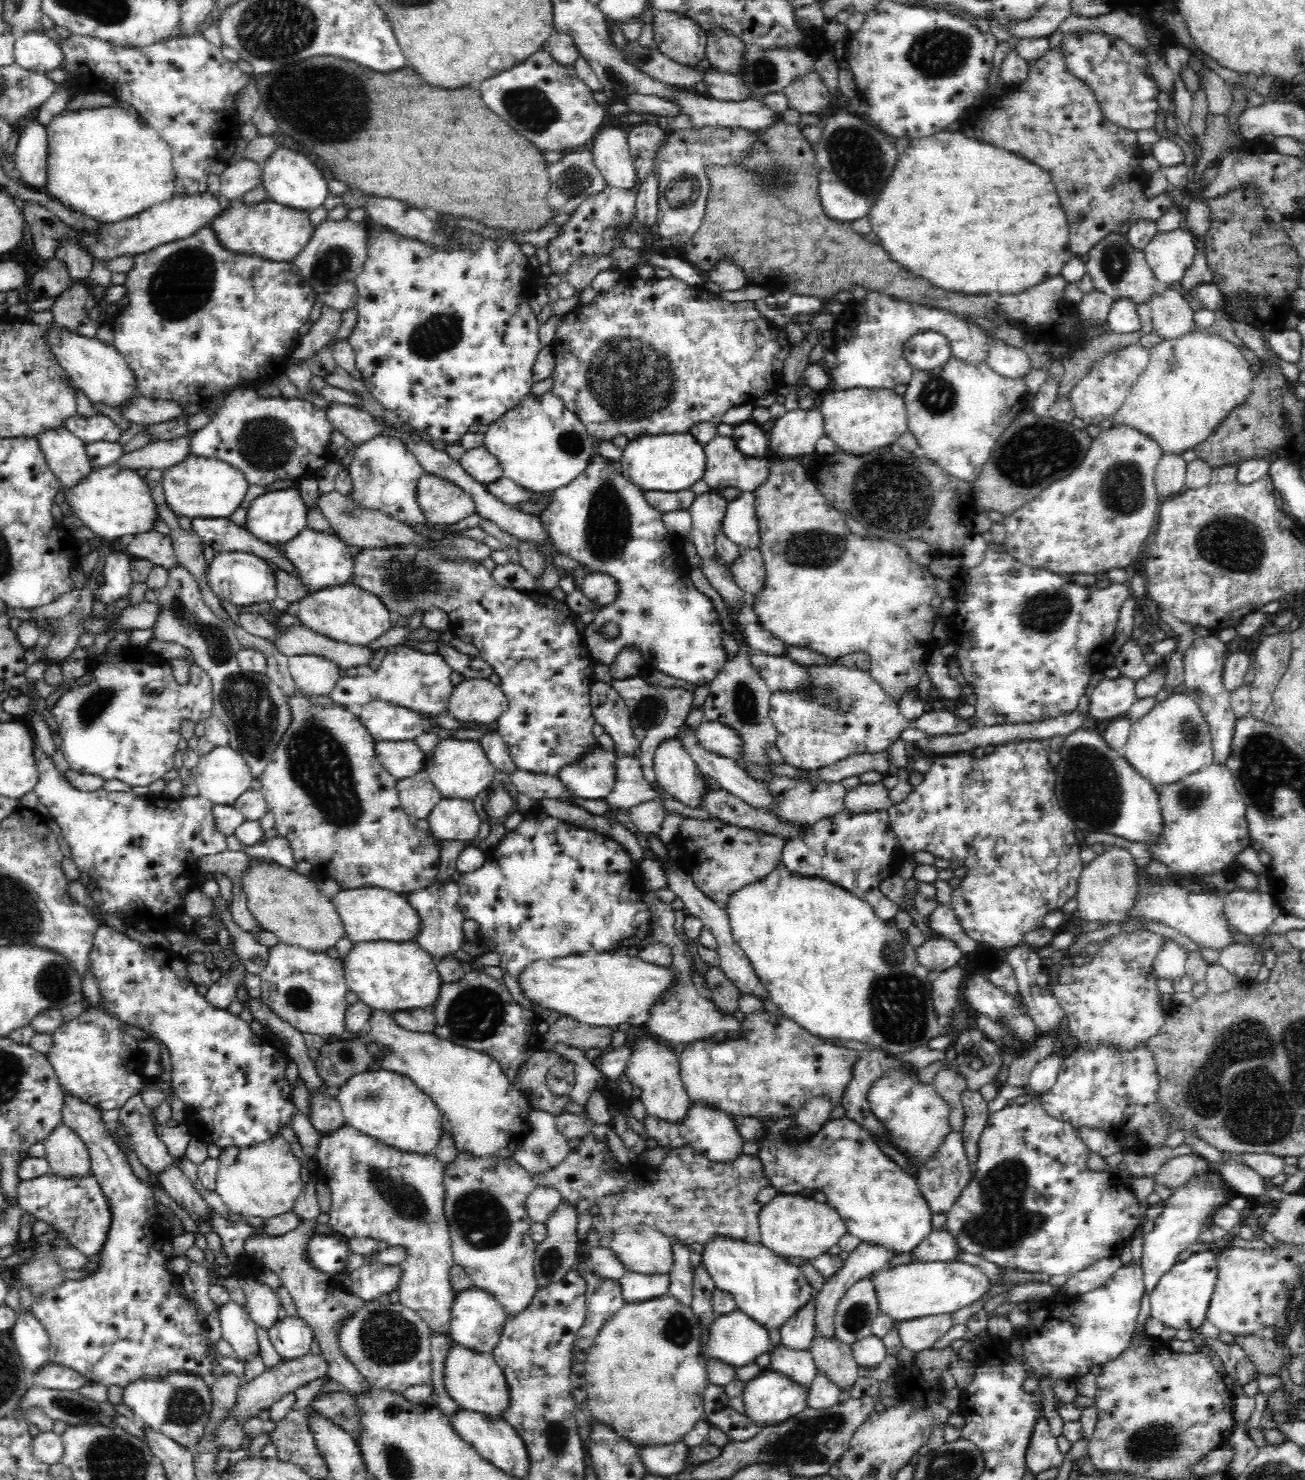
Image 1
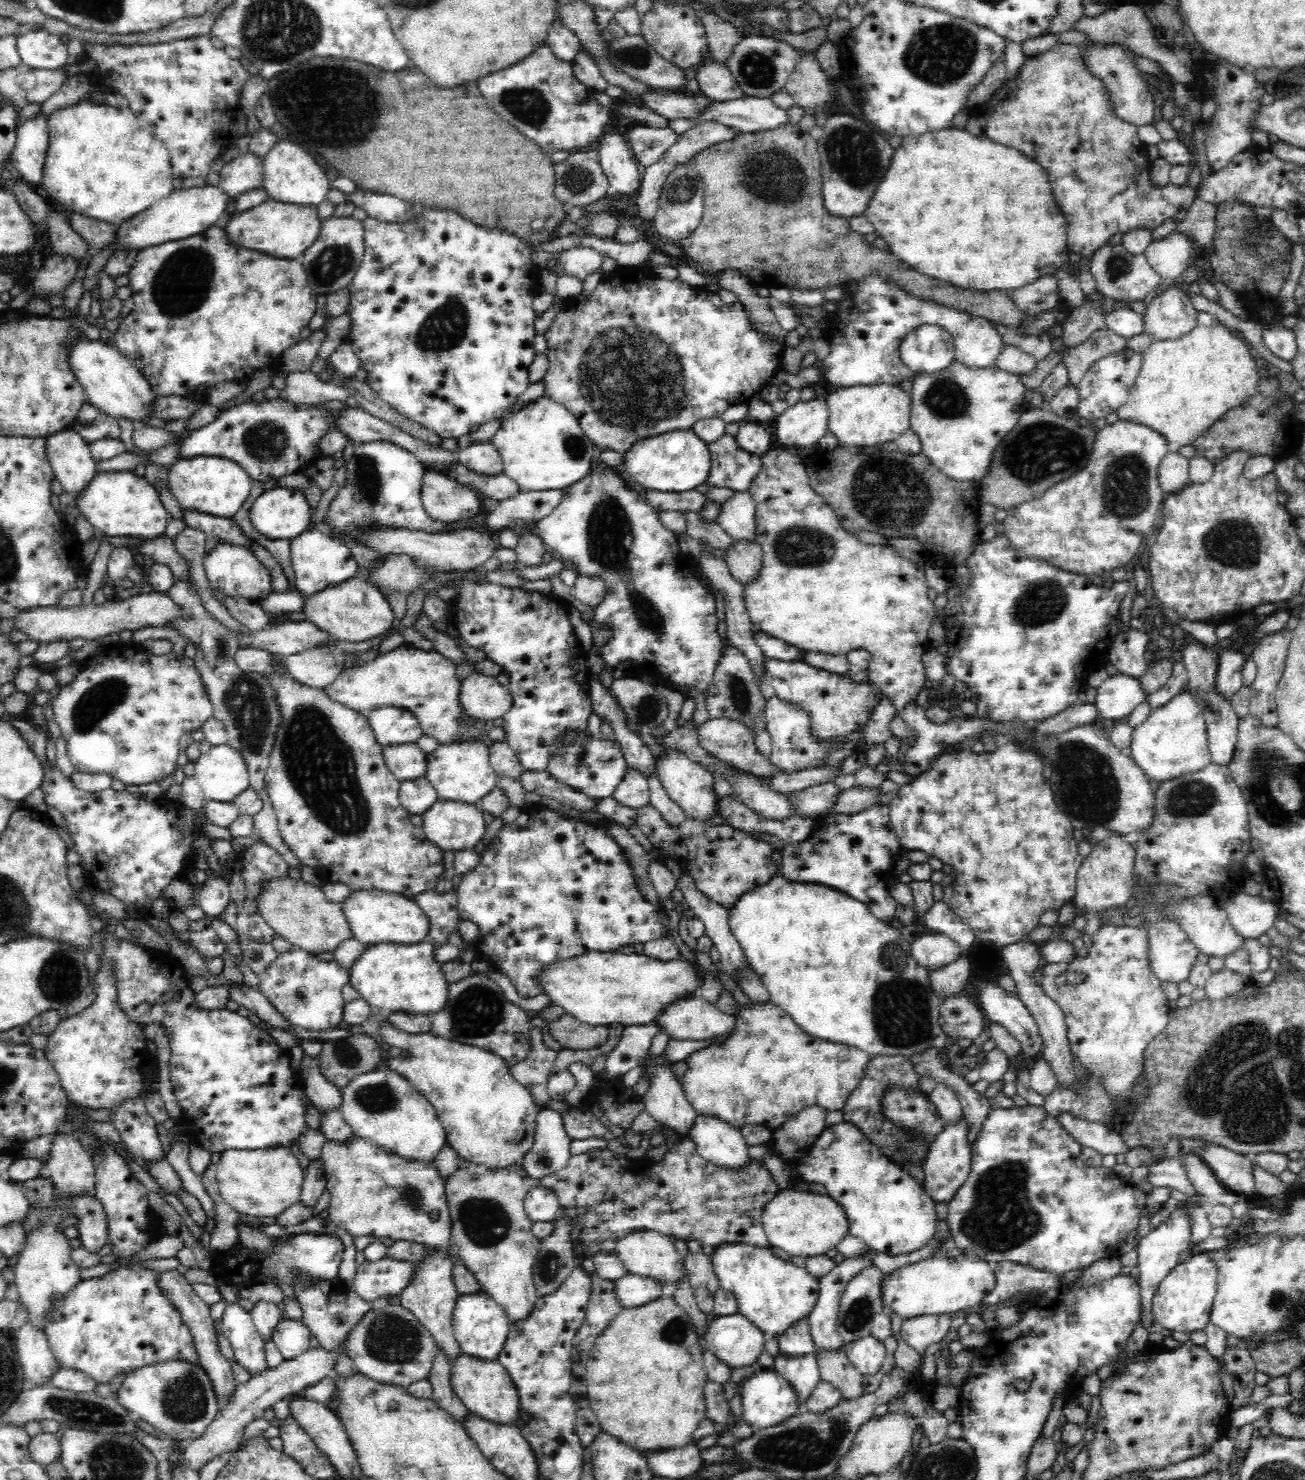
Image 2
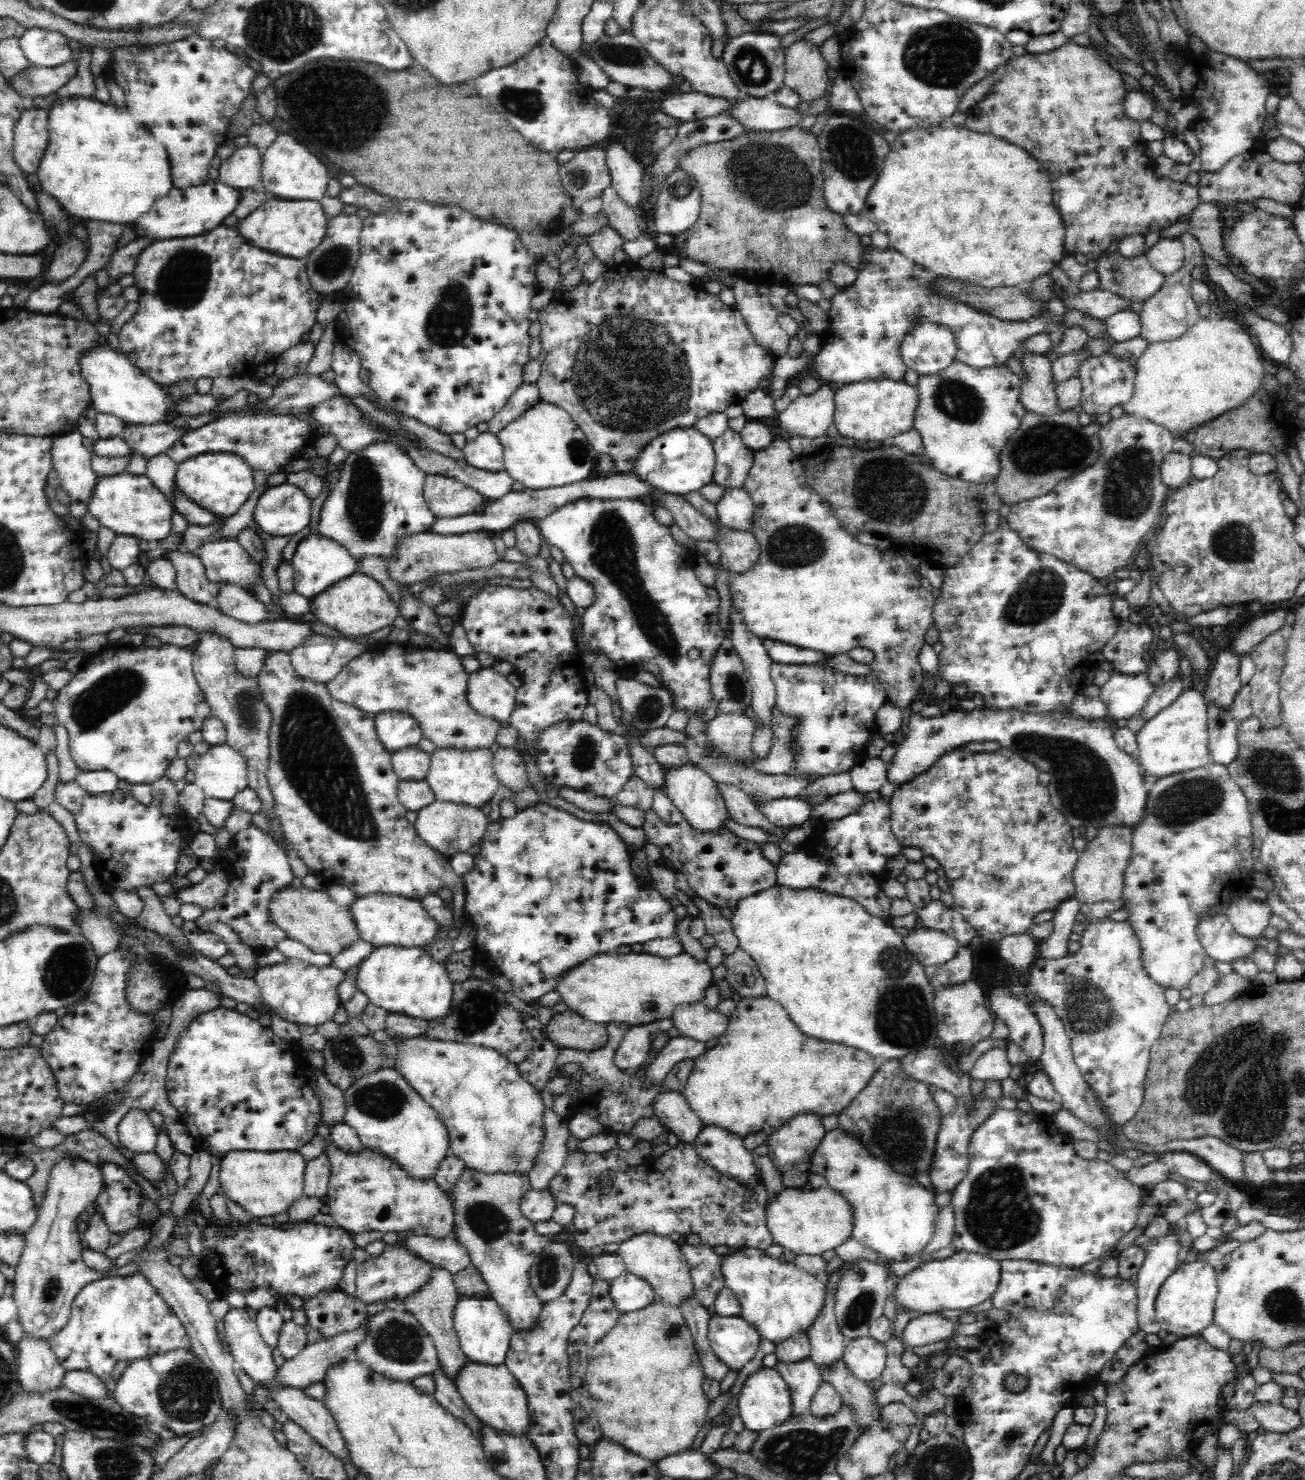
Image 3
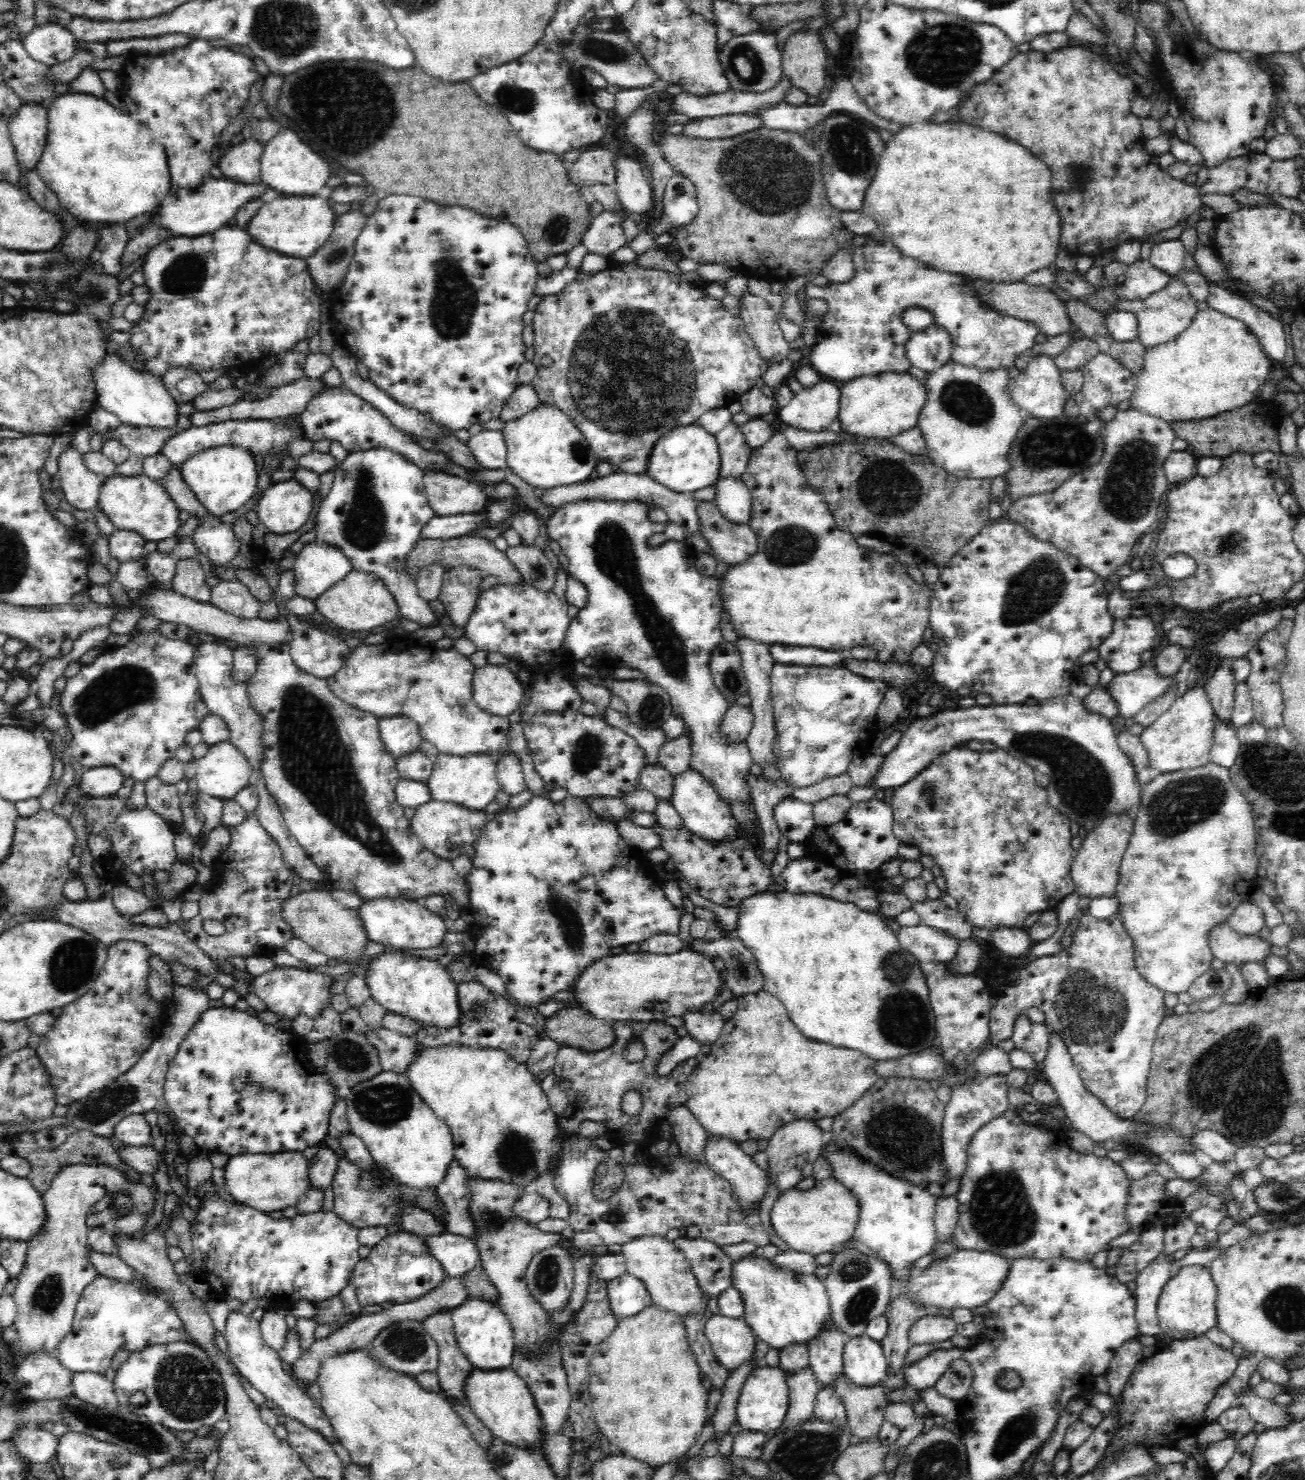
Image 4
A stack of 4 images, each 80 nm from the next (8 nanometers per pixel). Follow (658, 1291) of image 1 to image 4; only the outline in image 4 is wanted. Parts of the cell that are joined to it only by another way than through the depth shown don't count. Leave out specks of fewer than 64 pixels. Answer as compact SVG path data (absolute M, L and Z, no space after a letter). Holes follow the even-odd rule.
M629 1273L608 1281L608 1301L617 1320L638 1314L653 1306L652 1297L645 1284Z

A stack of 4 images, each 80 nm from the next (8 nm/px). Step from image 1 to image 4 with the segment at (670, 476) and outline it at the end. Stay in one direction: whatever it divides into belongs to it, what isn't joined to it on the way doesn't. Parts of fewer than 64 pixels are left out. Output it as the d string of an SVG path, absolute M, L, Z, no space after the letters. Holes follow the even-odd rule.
M694 423L685 427L674 427L664 436L660 436L648 454L644 474L672 492L682 494L693 493L716 484L718 468L720 468L720 455L714 435L708 433L702 425Z

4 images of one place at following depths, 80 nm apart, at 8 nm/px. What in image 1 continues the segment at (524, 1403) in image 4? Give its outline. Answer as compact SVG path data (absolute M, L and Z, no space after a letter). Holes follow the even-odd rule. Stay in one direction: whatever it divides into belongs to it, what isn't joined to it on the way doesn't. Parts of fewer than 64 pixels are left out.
M453 1342L444 1361L444 1389L462 1410L499 1418L508 1408L511 1396L508 1395L507 1381L491 1353L470 1351L469 1348Z

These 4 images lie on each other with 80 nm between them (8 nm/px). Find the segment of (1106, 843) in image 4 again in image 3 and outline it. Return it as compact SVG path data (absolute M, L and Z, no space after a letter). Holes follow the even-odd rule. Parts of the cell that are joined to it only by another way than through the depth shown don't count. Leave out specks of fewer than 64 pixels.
M1106 825L1098 836L1087 842L1083 853L1079 853L1073 879L1076 886L1075 900L1090 906L1098 902L1116 903L1124 892L1124 873L1132 856L1133 830L1122 825Z

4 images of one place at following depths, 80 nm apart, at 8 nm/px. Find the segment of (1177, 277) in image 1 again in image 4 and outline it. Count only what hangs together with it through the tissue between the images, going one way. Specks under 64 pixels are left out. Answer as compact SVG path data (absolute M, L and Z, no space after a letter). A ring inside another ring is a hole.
M1172 237L1170 240L1155 244L1148 260L1161 272L1176 275L1183 270L1185 256L1186 251L1180 239Z

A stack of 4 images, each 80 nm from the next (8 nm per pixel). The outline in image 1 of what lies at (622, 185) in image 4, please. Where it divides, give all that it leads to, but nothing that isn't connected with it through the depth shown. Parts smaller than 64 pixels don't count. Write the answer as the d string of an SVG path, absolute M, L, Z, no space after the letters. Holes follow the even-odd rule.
M606 124L596 134L590 151L605 184L625 190L635 184L636 173L633 157L629 153L626 127Z

